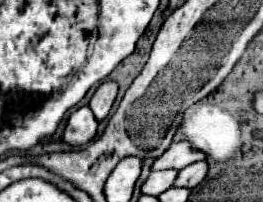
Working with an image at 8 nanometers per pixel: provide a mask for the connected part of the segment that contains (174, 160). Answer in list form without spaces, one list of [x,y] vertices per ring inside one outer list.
[[[178,141],[178,143],[172,143],[164,155],[160,155],[156,159],[156,163],[152,165],[154,171],[160,171],[160,169],[184,169],[186,165],[190,163],[196,163],[196,161],[202,161],[204,155],[202,151],[198,151],[196,147],[192,147],[190,141]]]

